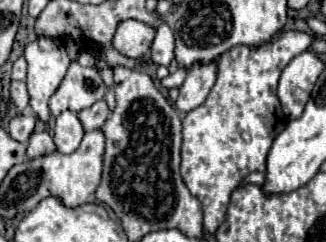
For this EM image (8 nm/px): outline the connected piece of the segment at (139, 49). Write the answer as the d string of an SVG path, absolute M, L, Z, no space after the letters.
M126 19L120 23L112 37L112 47L130 59L140 59L148 55L156 29L142 21Z

